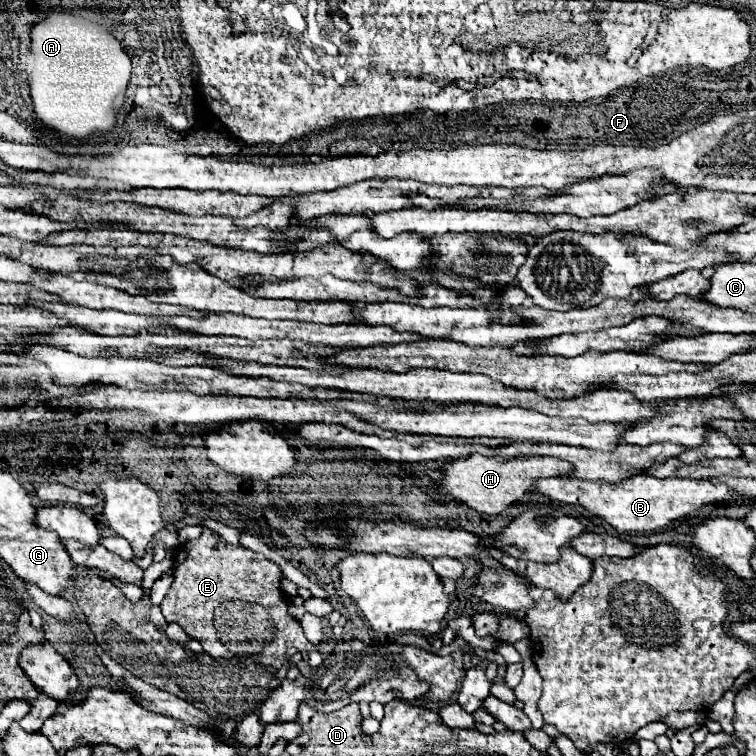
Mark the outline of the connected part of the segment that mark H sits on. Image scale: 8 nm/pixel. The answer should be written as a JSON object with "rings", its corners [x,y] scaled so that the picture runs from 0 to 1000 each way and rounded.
{"rings":[[[626,601],[620,608],[589,611],[589,616],[586,616],[589,632],[583,635],[586,643],[581,643],[578,648],[581,651],[594,651],[599,659],[615,664],[620,672],[626,672],[636,680],[660,683],[671,669],[689,664],[692,656],[705,648],[708,635],[726,632],[726,630],[750,632],[755,627],[755,619],[758,616],[753,611],[731,606],[731,603],[660,606],[660,603]]]}

